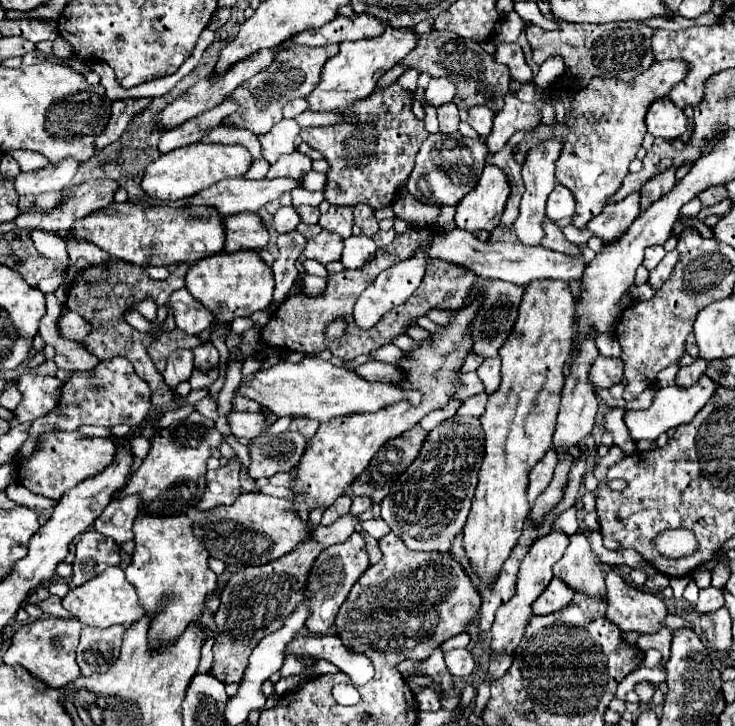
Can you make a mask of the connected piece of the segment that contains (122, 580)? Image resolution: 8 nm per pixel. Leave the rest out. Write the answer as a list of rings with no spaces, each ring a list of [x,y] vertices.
[[[107,568],[103,574],[97,578],[73,588],[67,592],[63,598],[63,608],[81,624],[87,626],[97,626],[97,628],[109,628],[113,624],[121,626],[131,626],[139,618],[145,616],[145,608],[139,604],[139,598],[135,594],[135,588],[127,582],[125,572],[117,568]]]

